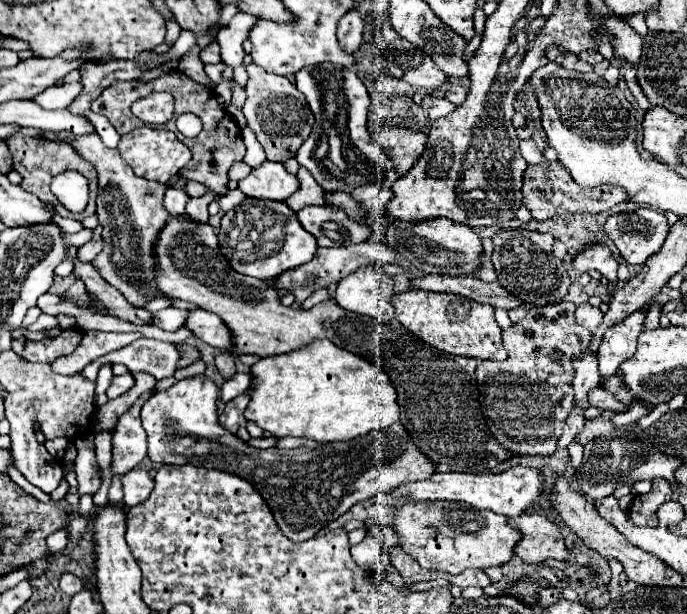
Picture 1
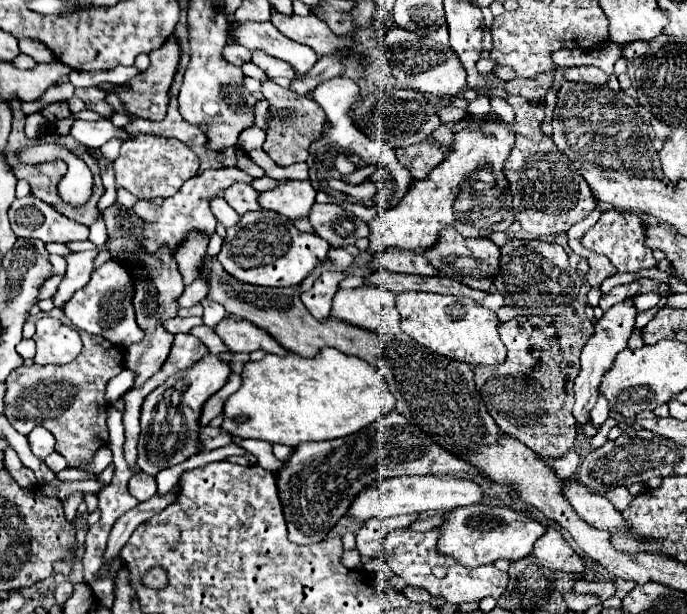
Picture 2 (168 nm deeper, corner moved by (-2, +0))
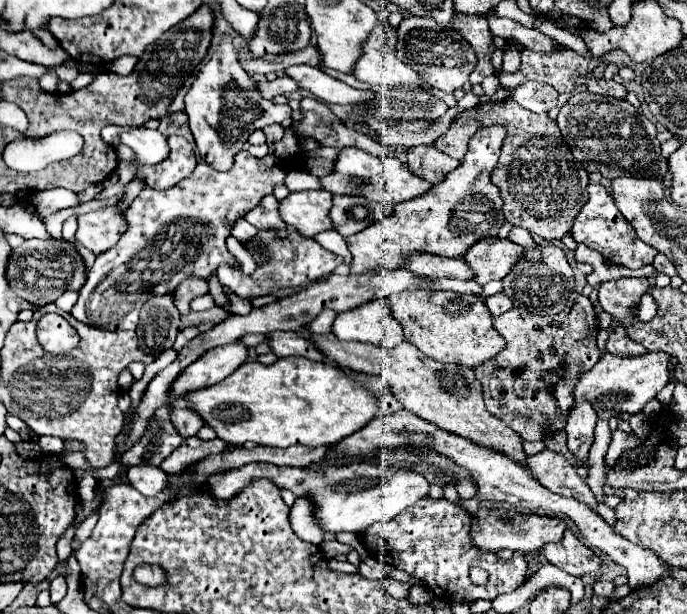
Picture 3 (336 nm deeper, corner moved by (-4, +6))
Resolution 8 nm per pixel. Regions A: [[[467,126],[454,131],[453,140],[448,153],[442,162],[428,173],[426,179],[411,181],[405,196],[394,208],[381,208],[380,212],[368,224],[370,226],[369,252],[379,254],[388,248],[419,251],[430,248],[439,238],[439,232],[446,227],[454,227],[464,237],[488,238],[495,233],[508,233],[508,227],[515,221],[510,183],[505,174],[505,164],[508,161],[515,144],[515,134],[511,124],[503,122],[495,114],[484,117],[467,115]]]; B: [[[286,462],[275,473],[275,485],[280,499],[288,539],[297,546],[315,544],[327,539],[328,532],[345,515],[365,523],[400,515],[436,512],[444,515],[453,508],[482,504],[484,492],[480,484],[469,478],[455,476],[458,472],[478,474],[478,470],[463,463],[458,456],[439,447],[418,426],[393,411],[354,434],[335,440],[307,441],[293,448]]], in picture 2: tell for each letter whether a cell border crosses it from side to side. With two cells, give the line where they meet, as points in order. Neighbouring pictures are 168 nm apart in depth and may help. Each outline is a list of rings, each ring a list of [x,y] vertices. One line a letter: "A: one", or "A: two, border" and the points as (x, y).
A: one
B: two, border (454, 475), (451, 473), (404, 474), (376, 480), (353, 500), (346, 512), (347, 514)

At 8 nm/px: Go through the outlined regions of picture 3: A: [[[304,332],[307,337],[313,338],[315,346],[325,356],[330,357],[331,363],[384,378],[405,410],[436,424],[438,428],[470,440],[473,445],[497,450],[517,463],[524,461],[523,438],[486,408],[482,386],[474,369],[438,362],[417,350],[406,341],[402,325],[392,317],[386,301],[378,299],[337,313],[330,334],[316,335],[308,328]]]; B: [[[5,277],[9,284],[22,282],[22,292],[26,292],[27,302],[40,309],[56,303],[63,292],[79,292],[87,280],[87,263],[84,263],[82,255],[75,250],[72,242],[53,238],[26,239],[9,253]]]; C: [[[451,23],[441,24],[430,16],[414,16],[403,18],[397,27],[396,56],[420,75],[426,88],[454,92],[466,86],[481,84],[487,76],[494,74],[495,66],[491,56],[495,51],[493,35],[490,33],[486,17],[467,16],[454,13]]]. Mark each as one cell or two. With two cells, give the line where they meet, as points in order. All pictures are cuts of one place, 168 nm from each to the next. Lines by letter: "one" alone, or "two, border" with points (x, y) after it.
A: two, border (332, 332), (340, 340), (367, 342), (381, 345), (388, 349), (404, 339)
B: one
C: two, border (452, 22), (452, 26), (467, 41), (476, 55), (477, 62), (469, 73), (468, 85)

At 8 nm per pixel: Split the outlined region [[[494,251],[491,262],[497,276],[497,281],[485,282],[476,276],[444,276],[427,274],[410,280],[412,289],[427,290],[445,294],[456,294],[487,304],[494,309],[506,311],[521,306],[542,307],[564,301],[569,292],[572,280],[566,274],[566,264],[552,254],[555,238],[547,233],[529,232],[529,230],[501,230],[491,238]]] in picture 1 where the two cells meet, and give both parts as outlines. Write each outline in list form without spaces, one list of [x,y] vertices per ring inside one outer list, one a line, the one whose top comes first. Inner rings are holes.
[[[501,230],[491,238],[494,251],[491,262],[497,281],[512,296],[522,301],[522,306],[542,307],[564,301],[572,280],[566,274],[566,264],[552,254],[555,238],[547,233],[529,232],[529,230]]]
[[[427,274],[410,280],[410,286],[412,289],[465,296],[494,309],[510,311],[522,306],[522,301],[502,288],[498,281],[485,282],[476,276],[453,277]]]

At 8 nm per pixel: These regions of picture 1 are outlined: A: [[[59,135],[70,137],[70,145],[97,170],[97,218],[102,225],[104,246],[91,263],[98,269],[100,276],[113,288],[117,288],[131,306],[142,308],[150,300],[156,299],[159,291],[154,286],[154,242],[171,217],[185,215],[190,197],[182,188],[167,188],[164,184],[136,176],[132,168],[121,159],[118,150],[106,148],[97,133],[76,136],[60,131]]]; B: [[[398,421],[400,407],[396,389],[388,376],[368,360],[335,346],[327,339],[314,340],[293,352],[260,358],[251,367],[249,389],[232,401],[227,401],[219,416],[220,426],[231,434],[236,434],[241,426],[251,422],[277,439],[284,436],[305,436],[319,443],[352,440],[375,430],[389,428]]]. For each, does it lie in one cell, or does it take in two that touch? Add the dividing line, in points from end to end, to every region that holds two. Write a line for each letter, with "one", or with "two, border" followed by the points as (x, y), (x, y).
A: two, border (167, 188), (163, 194), (162, 204), (170, 217)
B: two, border (249, 389), (248, 401), (243, 412), (247, 421)

